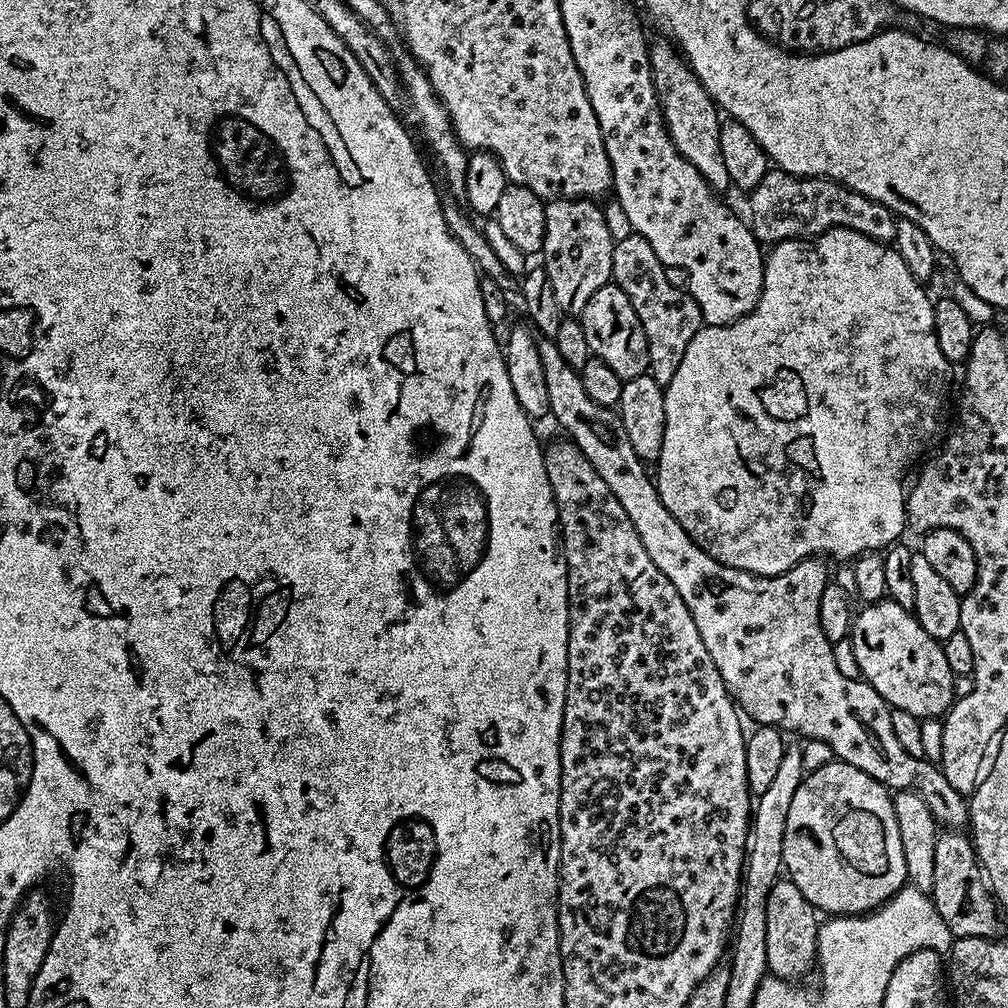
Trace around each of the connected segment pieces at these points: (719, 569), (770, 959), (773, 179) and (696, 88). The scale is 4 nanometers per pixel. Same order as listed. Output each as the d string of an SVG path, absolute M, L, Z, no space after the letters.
M538 339L538 355L542 358L545 372L551 419L556 419L564 427L563 435L576 444L578 450L582 450L590 466L594 466L598 478L610 486L610 494L618 498L622 510L626 510L626 518L634 522L634 530L638 530L638 538L642 538L642 546L646 546L650 562L654 562L654 566L670 578L682 602L686 602L686 610L690 610L690 618L694 618L694 626L698 626L698 634L702 634L702 642L706 650L710 650L710 658L714 658L714 666L718 666L718 674L722 674L729 696L742 709L743 715L753 716L757 725L778 728L785 734L801 732L812 740L821 740L826 747L832 748L831 755L835 759L858 766L858 770L870 774L870 778L885 788L917 792L926 806L930 806L930 814L937 825L948 830L963 829L968 824L968 800L954 790L950 782L946 782L935 763L902 750L898 738L894 738L894 726L890 722L892 708L881 698L878 690L871 688L867 680L851 680L838 670L832 653L834 646L826 634L822 634L822 622L818 622L818 602L822 599L822 590L826 590L830 582L828 568L824 565L827 563L820 558L809 558L777 576L756 576L752 572L718 563L709 552L692 541L674 514L662 506L655 479L649 469L648 472L644 469L647 468L645 461L638 458L634 446L630 446L630 437L626 435L626 426L622 426L619 411L594 402L594 398L586 394L579 371L572 368L562 354L558 354L555 339Z
M787 878L777 880L770 890L770 898L766 898L766 962L771 975L786 981L800 982L805 979L803 976L811 968L817 967L816 947L820 937L821 921L816 920L816 916L818 917L818 910L809 902L806 894L802 894L802 890L798 890L798 886L793 880Z
M770 170L762 182L752 188L747 200L748 208L752 211L750 227L756 239L764 246L781 244L784 240L820 236L832 228L858 230L858 234L866 234L879 244L888 244L895 238L897 219L892 211L850 190L844 184L837 184L835 180Z
M663 38L651 45L648 50L650 70L654 78L654 90L660 103L660 113L666 130L682 158L706 178L706 182L717 194L729 191L730 185L726 174L726 162L722 159L722 142L720 141L721 109L717 108L712 95L702 86L694 70L684 59L684 53L671 39Z

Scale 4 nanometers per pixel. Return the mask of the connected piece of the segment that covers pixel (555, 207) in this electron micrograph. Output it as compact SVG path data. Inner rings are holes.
M595 199L550 200L544 205L546 234L542 267L554 286L560 311L578 314L594 298L594 290L612 279L612 245L610 230L606 230L603 207ZM597 204L597 205L596 205Z

